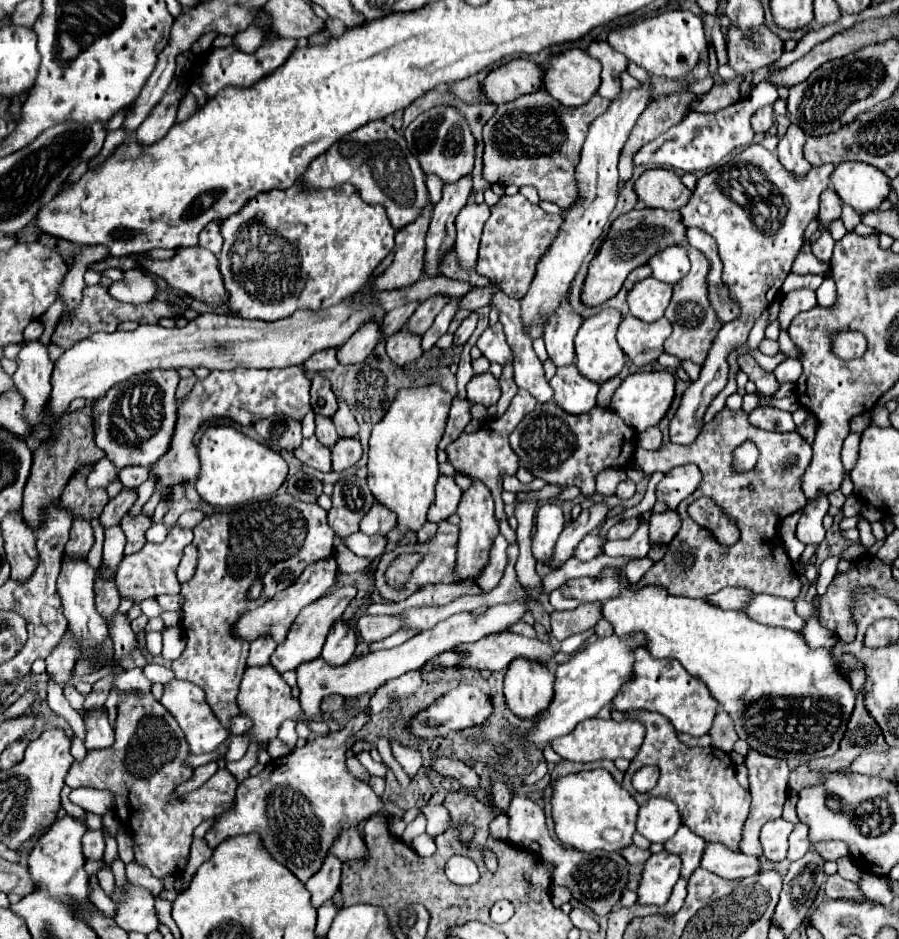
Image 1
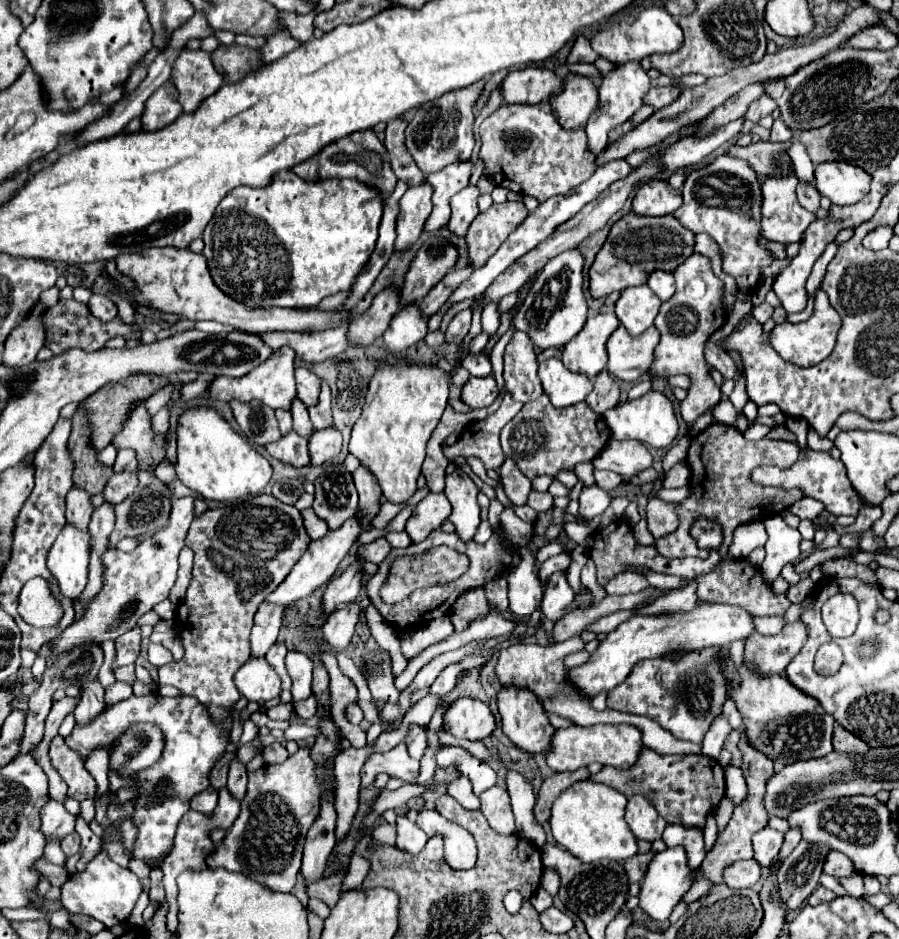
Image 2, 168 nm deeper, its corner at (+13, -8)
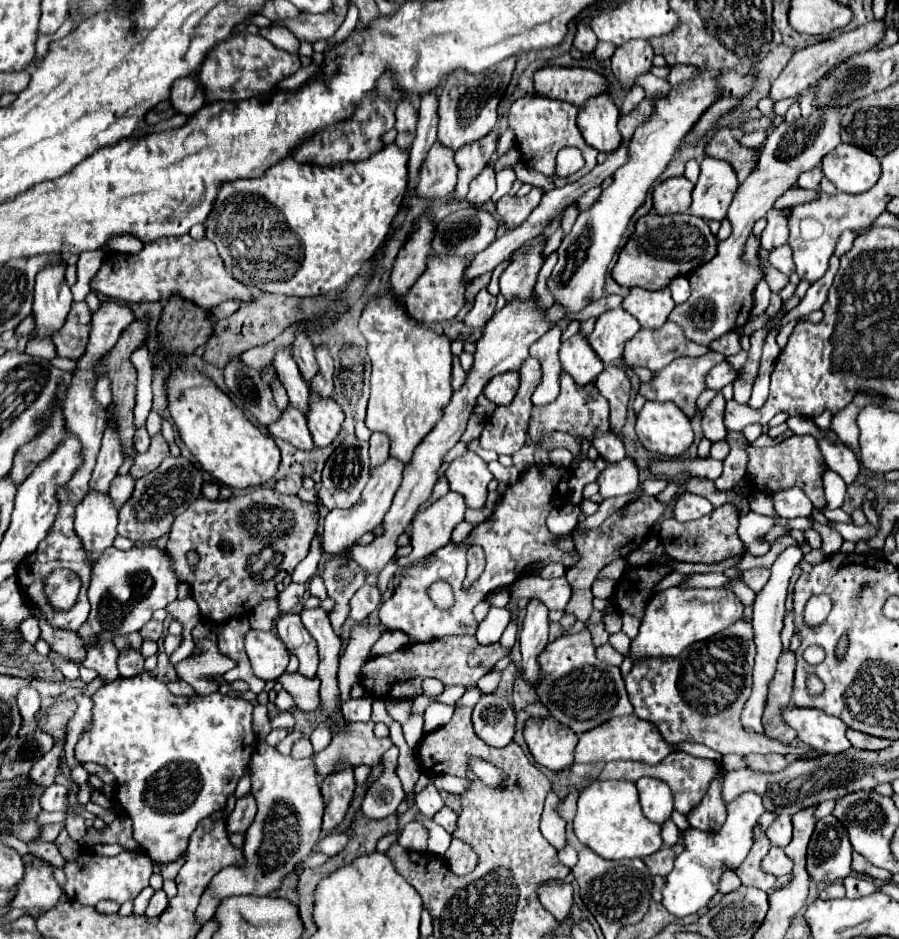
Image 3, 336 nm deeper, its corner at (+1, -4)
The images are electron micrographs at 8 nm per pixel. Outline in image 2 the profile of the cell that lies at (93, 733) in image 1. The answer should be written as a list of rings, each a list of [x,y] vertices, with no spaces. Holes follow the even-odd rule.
[[[98,680],[86,682],[82,688],[82,698],[78,708],[74,710],[74,718],[78,726],[86,726],[90,724],[96,716],[100,716],[106,710],[104,704],[104,688],[100,686]]]

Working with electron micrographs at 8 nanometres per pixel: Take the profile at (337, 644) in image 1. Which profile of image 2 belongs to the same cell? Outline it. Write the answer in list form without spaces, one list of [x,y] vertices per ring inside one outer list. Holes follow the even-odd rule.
[[[356,602],[332,612],[332,616],[328,616],[328,620],[322,626],[322,642],[336,652],[344,650],[354,636],[358,614],[360,614],[360,608]]]

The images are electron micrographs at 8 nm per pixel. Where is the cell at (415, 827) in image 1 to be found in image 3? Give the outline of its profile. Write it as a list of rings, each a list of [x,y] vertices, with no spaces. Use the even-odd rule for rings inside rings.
[[[430,782],[428,786],[422,788],[418,794],[414,796],[418,810],[426,816],[432,818],[440,808],[444,808],[444,798],[440,794],[440,790],[434,786],[434,782]],[[432,812],[432,814],[430,814]]]

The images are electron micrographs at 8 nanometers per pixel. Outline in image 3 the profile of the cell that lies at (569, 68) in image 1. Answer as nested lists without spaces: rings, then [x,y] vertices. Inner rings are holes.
[[[598,96],[586,102],[580,108],[578,128],[592,148],[598,152],[610,154],[622,144],[622,136],[616,128],[618,122],[618,108],[614,106],[612,98]]]

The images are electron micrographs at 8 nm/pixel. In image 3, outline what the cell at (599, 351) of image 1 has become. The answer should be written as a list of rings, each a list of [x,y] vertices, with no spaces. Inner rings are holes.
[[[620,306],[614,310],[604,312],[598,322],[594,332],[588,336],[590,346],[594,348],[594,352],[600,356],[600,360],[604,364],[612,364],[618,358],[622,358],[624,352],[624,344],[628,342],[628,338],[632,338],[642,326],[634,320],[634,316],[630,316],[628,312],[624,312]]]

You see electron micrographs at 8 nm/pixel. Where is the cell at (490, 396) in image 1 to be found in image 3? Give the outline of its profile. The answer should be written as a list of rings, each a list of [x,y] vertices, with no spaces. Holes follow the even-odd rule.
[[[504,372],[484,388],[484,396],[494,404],[510,404],[518,392],[520,374],[518,372]]]

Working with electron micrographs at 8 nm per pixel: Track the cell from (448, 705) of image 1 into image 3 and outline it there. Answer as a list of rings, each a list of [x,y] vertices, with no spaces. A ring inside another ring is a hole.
[[[486,694],[472,712],[474,732],[494,748],[504,748],[516,734],[516,712],[512,704],[496,694]]]

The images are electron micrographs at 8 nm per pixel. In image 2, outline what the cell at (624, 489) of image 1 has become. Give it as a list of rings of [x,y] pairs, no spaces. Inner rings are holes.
[[[594,470],[594,478],[596,478],[596,484],[600,488],[604,488],[606,492],[612,492],[614,488],[618,488],[622,484],[622,476],[616,472],[610,472],[610,470]]]

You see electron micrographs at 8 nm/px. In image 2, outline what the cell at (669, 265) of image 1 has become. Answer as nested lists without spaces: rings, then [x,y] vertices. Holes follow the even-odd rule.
[[[654,270],[648,278],[648,286],[660,300],[668,300],[674,294],[674,276],[664,270]]]

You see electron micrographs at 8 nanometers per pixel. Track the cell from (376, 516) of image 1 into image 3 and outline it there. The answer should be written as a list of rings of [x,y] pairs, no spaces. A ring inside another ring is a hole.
[[[372,432],[370,436],[370,462],[372,466],[382,464],[388,458],[390,452],[390,440],[382,432]]]

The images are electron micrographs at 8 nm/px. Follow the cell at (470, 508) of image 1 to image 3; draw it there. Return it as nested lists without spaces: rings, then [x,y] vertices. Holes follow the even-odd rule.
[[[466,452],[460,458],[452,460],[446,478],[450,484],[450,490],[460,492],[466,500],[466,506],[470,508],[482,508],[486,502],[488,494],[488,482],[494,478],[492,472],[488,470],[488,464],[476,454],[476,452]]]

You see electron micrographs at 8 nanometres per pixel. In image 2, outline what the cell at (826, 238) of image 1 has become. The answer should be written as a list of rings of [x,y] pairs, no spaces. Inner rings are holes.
[[[795,142],[788,151],[794,166],[795,175],[800,181],[814,182],[815,167],[806,152],[804,144]]]

